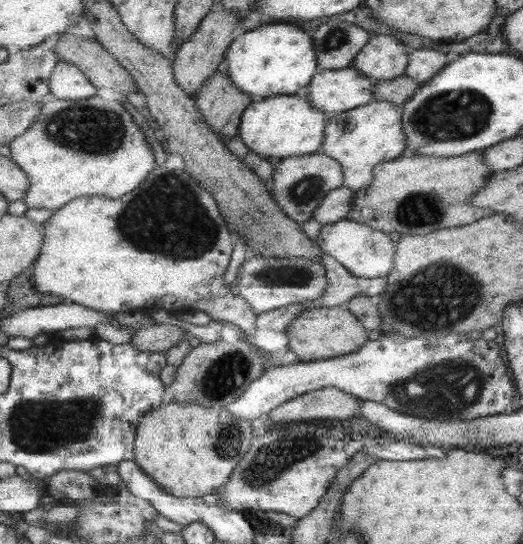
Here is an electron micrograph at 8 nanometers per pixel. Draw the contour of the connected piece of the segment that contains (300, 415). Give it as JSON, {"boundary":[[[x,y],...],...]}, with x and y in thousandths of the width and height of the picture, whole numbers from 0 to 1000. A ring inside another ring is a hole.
{"boundary":[[[631,710],[629,713],[577,724],[574,730],[524,750],[514,759],[512,779],[690,767],[690,741],[690,732]]]}

